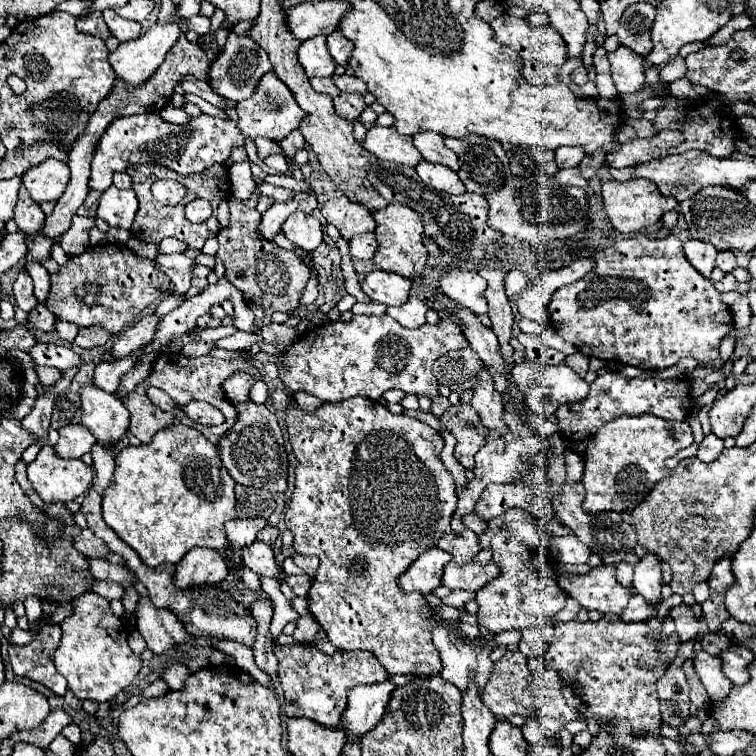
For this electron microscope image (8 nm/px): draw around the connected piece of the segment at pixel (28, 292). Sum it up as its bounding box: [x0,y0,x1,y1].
[13,270,37,312]

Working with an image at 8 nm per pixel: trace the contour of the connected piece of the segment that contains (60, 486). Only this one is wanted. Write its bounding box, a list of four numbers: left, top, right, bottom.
[27,446,93,502]

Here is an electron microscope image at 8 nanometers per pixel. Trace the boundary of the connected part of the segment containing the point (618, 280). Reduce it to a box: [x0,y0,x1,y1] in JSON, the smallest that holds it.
[549,232,735,368]

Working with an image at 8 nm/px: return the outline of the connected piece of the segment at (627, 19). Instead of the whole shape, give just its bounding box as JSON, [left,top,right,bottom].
[619,2,655,54]

